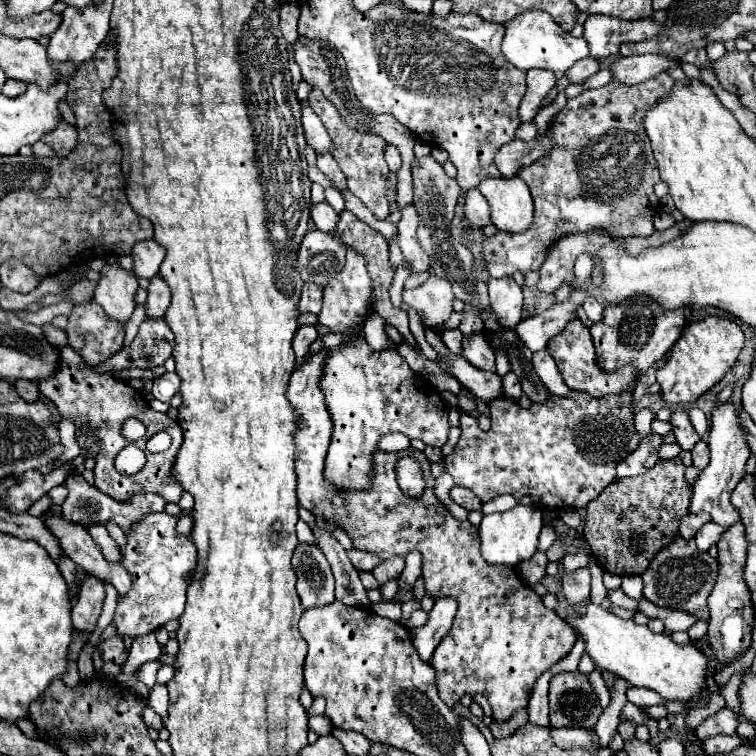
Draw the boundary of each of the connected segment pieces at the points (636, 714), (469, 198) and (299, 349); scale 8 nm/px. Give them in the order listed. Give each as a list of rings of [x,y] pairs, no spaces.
[[[627,701],[623,707],[620,717],[625,720],[633,721],[637,725],[647,724],[647,719],[643,716],[640,708],[629,701]]]
[[[471,189],[465,193],[465,217],[475,225],[475,227],[485,227],[491,225],[491,209],[487,199],[479,193],[479,189]]]
[[[301,325],[293,337],[293,349],[295,351],[295,367],[297,368],[305,357],[311,353],[310,345],[317,339],[317,329],[313,325]]]

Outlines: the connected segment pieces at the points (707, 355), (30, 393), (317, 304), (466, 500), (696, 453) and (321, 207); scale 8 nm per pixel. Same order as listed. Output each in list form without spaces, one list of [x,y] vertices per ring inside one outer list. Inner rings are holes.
[[[707,315],[695,325],[687,325],[681,339],[671,347],[665,361],[657,367],[657,383],[669,403],[693,403],[709,391],[733,367],[743,347],[743,331],[731,319]]]
[[[21,379],[21,381],[17,381],[15,383],[15,389],[17,389],[17,393],[25,399],[25,401],[37,401],[39,399],[39,383],[31,383],[31,381],[25,381],[25,379]]]
[[[305,283],[301,289],[301,299],[297,303],[297,309],[301,313],[319,313],[323,305],[323,287],[315,283]]]
[[[453,485],[453,489],[451,489],[451,499],[453,499],[455,503],[459,503],[461,507],[465,507],[467,511],[473,511],[473,509],[479,509],[479,507],[481,507],[481,501],[479,501],[471,491],[467,491],[465,487],[459,487],[459,485]]]
[[[703,439],[693,447],[691,455],[693,455],[693,465],[697,469],[705,469],[707,467],[707,463],[709,463],[709,449],[707,449],[707,443]]]
[[[319,203],[319,205],[313,205],[311,207],[311,219],[315,223],[315,227],[319,231],[325,231],[325,233],[331,233],[339,239],[339,235],[335,233],[335,227],[337,227],[337,221],[339,221],[339,215],[333,211],[333,207],[329,203]]]

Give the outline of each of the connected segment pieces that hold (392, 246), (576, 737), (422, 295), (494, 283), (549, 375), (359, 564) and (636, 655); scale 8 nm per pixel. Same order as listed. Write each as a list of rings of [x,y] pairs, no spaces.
[[[389,239],[389,259],[391,259],[391,267],[397,269],[403,263],[403,255],[399,251],[399,245],[395,239]]]
[[[551,727],[551,737],[553,737],[553,743],[555,743],[559,749],[585,747],[587,743],[591,743],[591,729],[577,729],[577,727],[553,729],[553,727]]]
[[[431,275],[421,287],[403,291],[403,303],[417,309],[419,315],[423,315],[423,323],[427,327],[443,325],[449,315],[453,313],[453,289],[447,279],[441,279],[437,275]]]
[[[511,277],[487,281],[489,285],[489,299],[497,319],[507,327],[517,327],[523,319],[523,291]]]
[[[546,349],[534,353],[531,361],[533,361],[533,368],[537,371],[537,375],[541,377],[541,381],[553,395],[569,395],[571,393],[569,387],[563,383],[553,357]]]
[[[351,549],[349,559],[357,571],[373,571],[381,563],[377,555],[371,555],[371,553],[365,553],[359,549]]]
[[[589,603],[585,607],[583,615],[577,615],[577,605],[569,605],[567,607],[567,615],[565,615],[565,623],[569,627],[573,627],[585,641],[585,651],[587,655],[593,659],[593,663],[603,669],[609,671],[625,681],[629,681],[635,687],[647,687],[653,689],[657,693],[661,693],[665,699],[679,699],[679,701],[695,701],[699,697],[701,687],[707,683],[705,671],[707,671],[707,657],[695,649],[693,643],[689,645],[677,645],[673,643],[673,639],[665,633],[653,633],[649,631],[647,625],[637,625],[635,621],[623,621],[617,615],[613,615],[611,611],[603,609],[601,605]]]

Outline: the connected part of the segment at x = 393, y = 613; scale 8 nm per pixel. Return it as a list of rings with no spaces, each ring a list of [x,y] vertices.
[[[381,601],[381,603],[371,605],[371,609],[373,609],[377,615],[389,617],[389,619],[393,619],[393,621],[401,621],[401,603],[397,603],[397,601]]]

